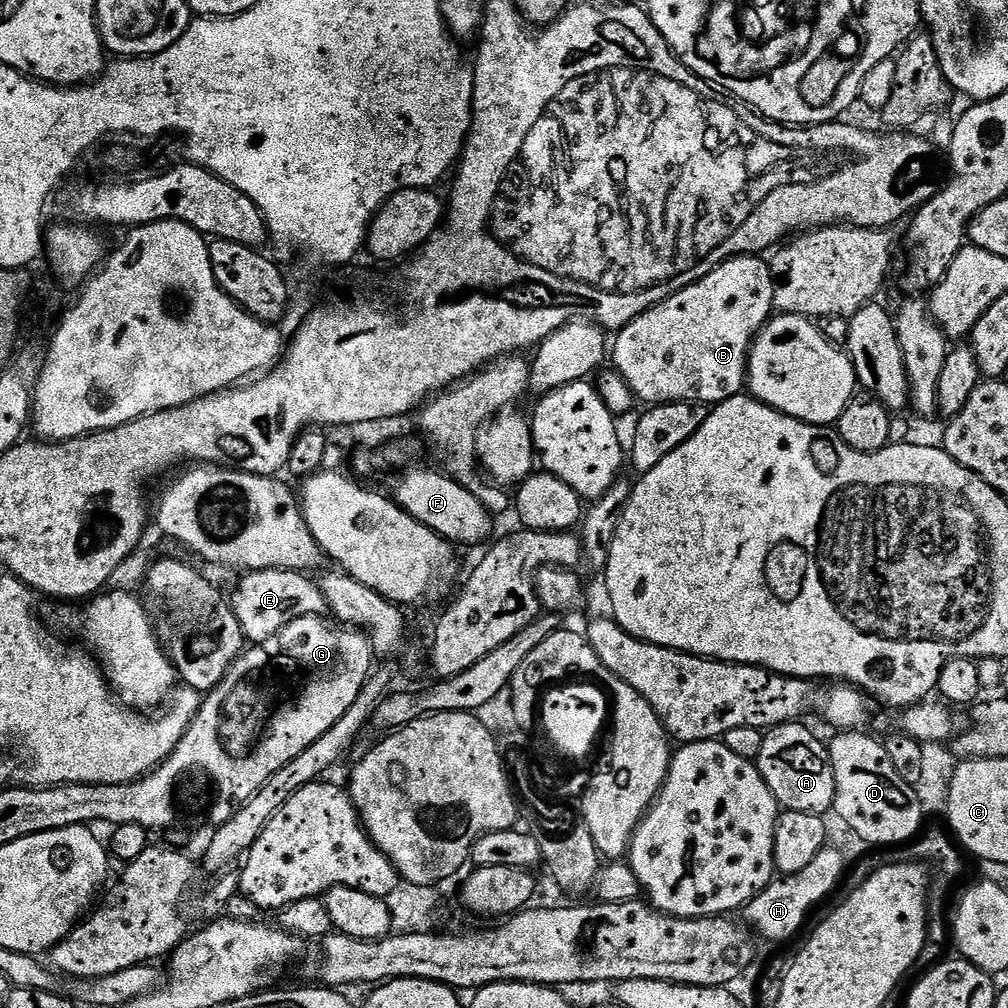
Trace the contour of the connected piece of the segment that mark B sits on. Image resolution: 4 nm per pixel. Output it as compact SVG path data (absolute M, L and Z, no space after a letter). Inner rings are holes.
M735 256L726 262L722 262L714 270L710 270L710 274L706 274L706 278L702 278L698 282L694 282L690 286L686 286L680 292L666 297L655 304L654 307L648 308L638 318L634 318L624 328L619 329L615 333L616 345L611 345L610 360L613 360L615 371L629 384L630 390L633 392L635 399L642 402L645 400L648 406L675 404L677 402L691 402L693 405L715 406L721 404L722 401L728 400L731 396L741 395L746 388L746 377L748 375L748 352L752 349L752 342L761 328L768 323L773 315L772 303L774 302L774 282L772 281L769 261L755 256Z

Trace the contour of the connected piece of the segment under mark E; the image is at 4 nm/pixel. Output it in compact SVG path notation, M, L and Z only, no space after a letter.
M271 568L261 572L245 571L241 576L244 577L237 582L236 589L230 592L230 603L249 645L259 646L275 640L287 624L298 618L324 616L328 612L328 603L317 581L303 572Z

